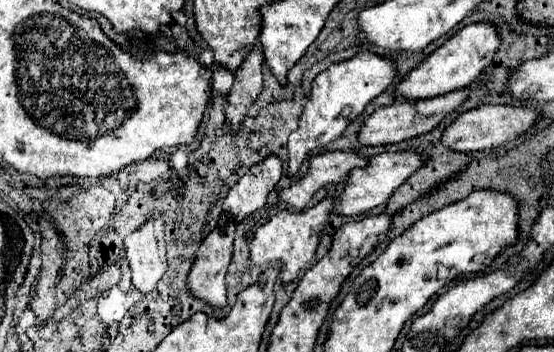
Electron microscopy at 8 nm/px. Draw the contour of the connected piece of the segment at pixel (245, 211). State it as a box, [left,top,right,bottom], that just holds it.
[225,154,281,222]

